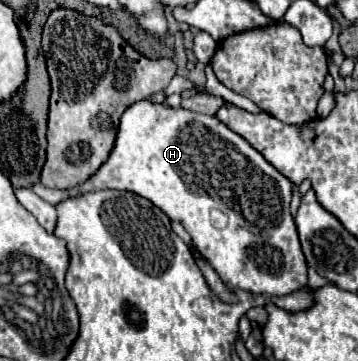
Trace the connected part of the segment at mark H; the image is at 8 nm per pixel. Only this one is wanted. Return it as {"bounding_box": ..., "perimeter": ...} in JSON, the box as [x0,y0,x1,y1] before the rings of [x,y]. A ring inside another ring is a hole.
{"bounding_box":[82,100,308,296],"perimeter":[[[140,100],[136,104],[132,104],[122,120],[120,120],[120,128],[118,128],[118,136],[116,136],[116,146],[110,154],[110,158],[100,166],[100,170],[88,178],[82,184],[84,192],[96,192],[96,190],[126,190],[126,192],[134,192],[146,200],[150,200],[154,206],[158,206],[168,218],[182,222],[182,226],[186,228],[186,232],[190,234],[194,246],[200,250],[200,254],[212,264],[212,268],[216,270],[216,274],[234,290],[246,290],[250,294],[264,294],[264,296],[286,296],[292,294],[300,288],[306,288],[308,284],[308,266],[300,248],[300,240],[298,240],[298,232],[296,232],[296,224],[294,218],[290,214],[290,198],[292,198],[292,182],[282,176],[272,164],[268,164],[264,160],[264,156],[254,150],[242,136],[238,136],[236,132],[232,132],[226,124],[222,124],[216,116],[206,116],[206,114],[196,114],[184,108],[168,108],[166,104],[152,104],[148,100]]]}

